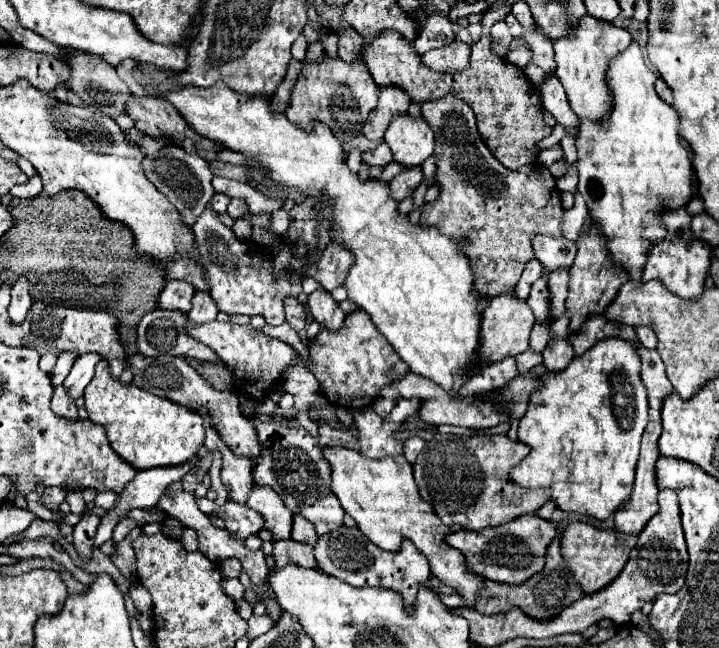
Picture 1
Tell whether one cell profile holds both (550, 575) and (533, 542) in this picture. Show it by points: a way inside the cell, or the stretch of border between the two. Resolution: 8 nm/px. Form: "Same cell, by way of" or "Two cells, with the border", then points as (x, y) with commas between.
Two cells, with the border (491, 580), (505, 584), (522, 584), (528, 580), (528, 577), (543, 569), (547, 546), (556, 536), (556, 530), (548, 523), (548, 519)

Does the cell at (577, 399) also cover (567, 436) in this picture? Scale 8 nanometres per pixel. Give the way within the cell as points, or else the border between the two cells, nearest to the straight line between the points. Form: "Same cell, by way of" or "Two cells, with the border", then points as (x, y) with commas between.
Same cell, by way of (578, 409), (582, 434)

